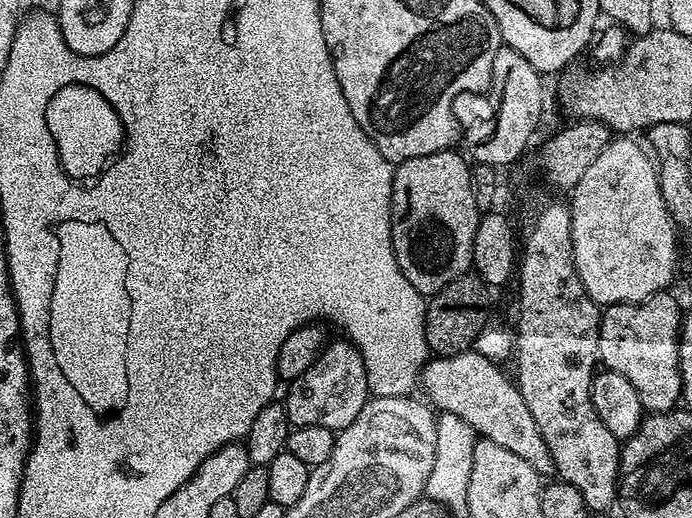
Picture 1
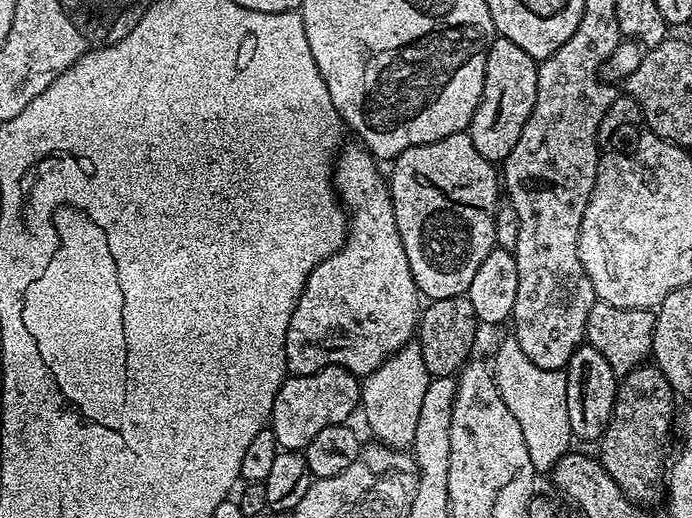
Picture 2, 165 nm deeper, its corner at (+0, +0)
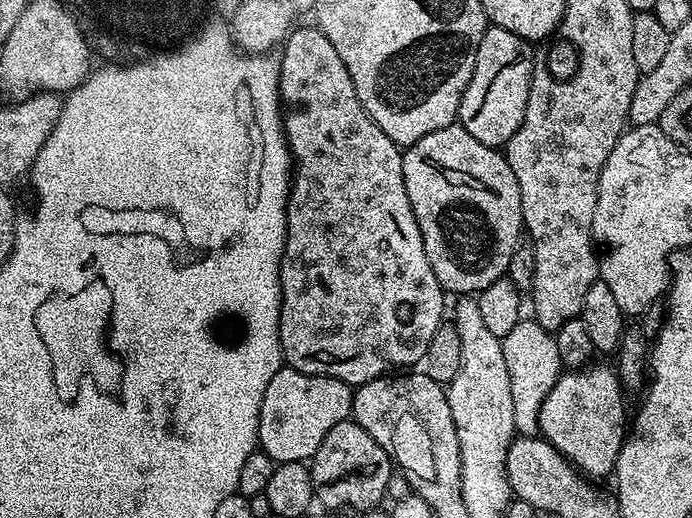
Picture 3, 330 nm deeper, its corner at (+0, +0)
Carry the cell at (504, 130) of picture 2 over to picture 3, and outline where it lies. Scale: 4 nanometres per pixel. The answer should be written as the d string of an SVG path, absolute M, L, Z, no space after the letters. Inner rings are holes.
M485 27L474 62L474 74L462 94L458 123L469 134L491 148L503 149L514 138L526 114L526 102L532 85L534 48L505 28Z

